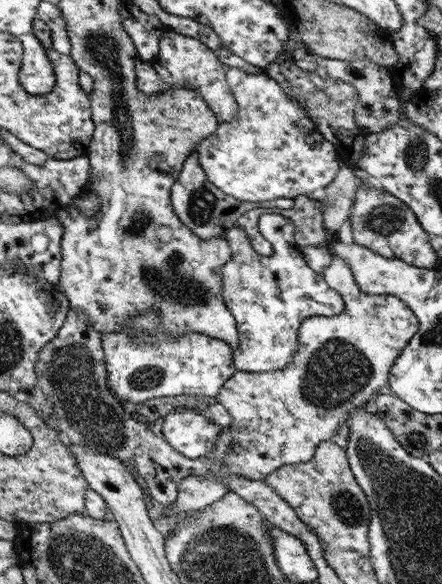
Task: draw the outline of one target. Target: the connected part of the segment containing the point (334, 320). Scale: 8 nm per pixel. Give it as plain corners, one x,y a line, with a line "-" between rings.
334,256
334,262
323,269
323,275
328,276
328,286
332,288
332,290
338,292
345,301
345,309
342,314
331,317
312,317
311,319
306,319
299,331
298,350
295,352
293,359
287,364
286,368
272,372
246,372
237,370
235,374
223,384
223,388
220,390
218,396
216,396
217,402
225,406
233,417
228,426
220,428
219,440
214,450
208,453
207,456
214,460
214,462
220,463
223,471
229,477
233,477
234,475
239,477
242,475
243,477
254,480
264,480
266,476
278,470
280,467
289,464
307,463
310,459
314,458
316,448
318,448
319,444
328,441
330,437
334,436
338,428
350,419
352,411
363,407
370,398
373,398
374,395
378,393
378,390
380,390
382,386
389,384
391,368
394,366
395,360
399,358
400,351
411,342
412,338
419,331
419,319
406,302
390,294
370,296
370,294
364,293
363,289
355,283
354,272
344,259

